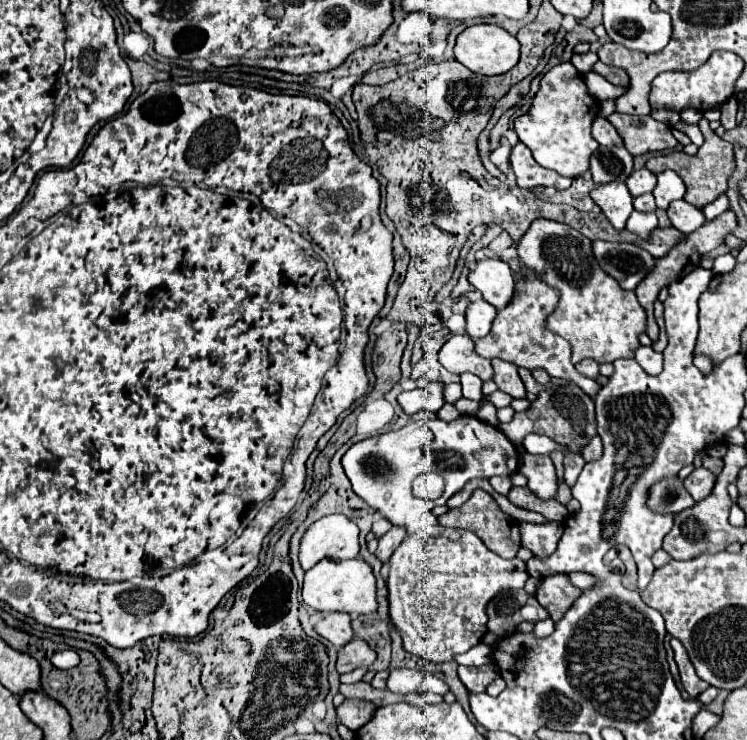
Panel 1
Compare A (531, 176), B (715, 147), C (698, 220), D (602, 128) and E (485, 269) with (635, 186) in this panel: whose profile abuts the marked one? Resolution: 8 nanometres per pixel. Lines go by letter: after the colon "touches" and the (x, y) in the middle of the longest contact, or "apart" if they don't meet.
A: apart
B: touches (650, 170)
C: apart
D: apart
E: apart

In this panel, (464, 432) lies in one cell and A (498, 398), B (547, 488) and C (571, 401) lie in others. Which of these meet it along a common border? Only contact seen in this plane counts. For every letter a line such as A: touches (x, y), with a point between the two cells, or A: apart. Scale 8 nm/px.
A: apart
B: touches (518, 462)
C: touches (506, 436)

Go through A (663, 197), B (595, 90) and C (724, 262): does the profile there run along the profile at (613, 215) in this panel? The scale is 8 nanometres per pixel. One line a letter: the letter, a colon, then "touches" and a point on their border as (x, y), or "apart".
A: apart
B: apart
C: apart

